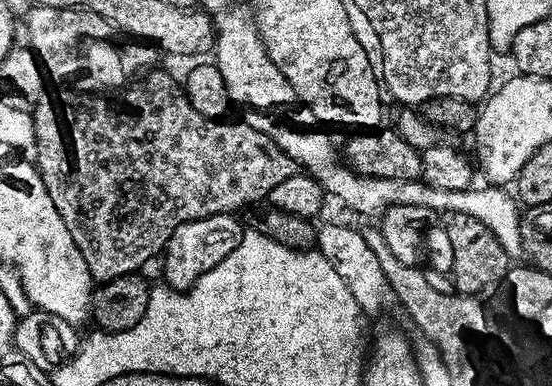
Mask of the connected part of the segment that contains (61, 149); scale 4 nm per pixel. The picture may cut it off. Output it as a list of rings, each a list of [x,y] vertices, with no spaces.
[[[152,69],[146,72],[122,92],[122,95],[124,94],[123,107],[114,107],[113,104],[103,100],[106,98],[95,93],[59,89],[52,99],[50,97],[42,98],[33,110],[36,127],[34,162],[38,166],[39,176],[43,179],[49,197],[53,197],[53,205],[57,205],[57,213],[61,213],[69,233],[73,233],[73,241],[77,245],[77,249],[81,249],[81,257],[85,257],[87,272],[95,281],[116,279],[122,275],[138,272],[143,269],[139,267],[145,266],[155,254],[156,258],[166,248],[169,237],[183,223],[197,221],[201,217],[239,213],[242,207],[247,207],[250,203],[257,202],[258,199],[266,200],[272,189],[281,185],[281,181],[285,181],[297,171],[297,164],[268,135],[253,129],[246,121],[234,123],[231,117],[207,119],[201,113],[197,113],[197,109],[193,109],[193,105],[189,105],[187,92],[181,86],[180,80],[178,83],[169,72],[159,70]]]

